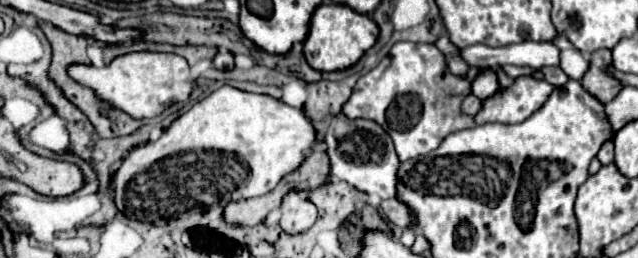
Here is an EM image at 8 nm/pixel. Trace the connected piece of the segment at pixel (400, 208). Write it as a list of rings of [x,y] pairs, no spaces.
[[[397,198],[393,200],[385,200],[381,202],[385,214],[387,214],[387,220],[399,228],[417,228],[417,218],[415,214],[409,210],[409,206]]]

